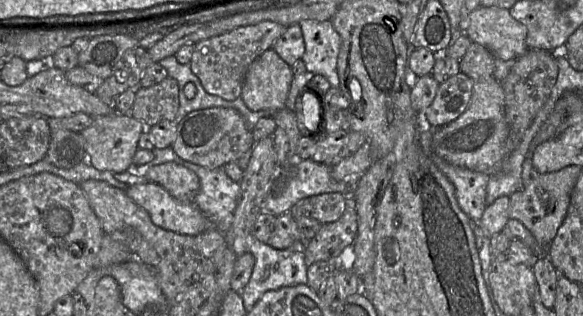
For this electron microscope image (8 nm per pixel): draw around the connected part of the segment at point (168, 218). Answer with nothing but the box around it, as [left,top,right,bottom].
[126,182,212,235]

